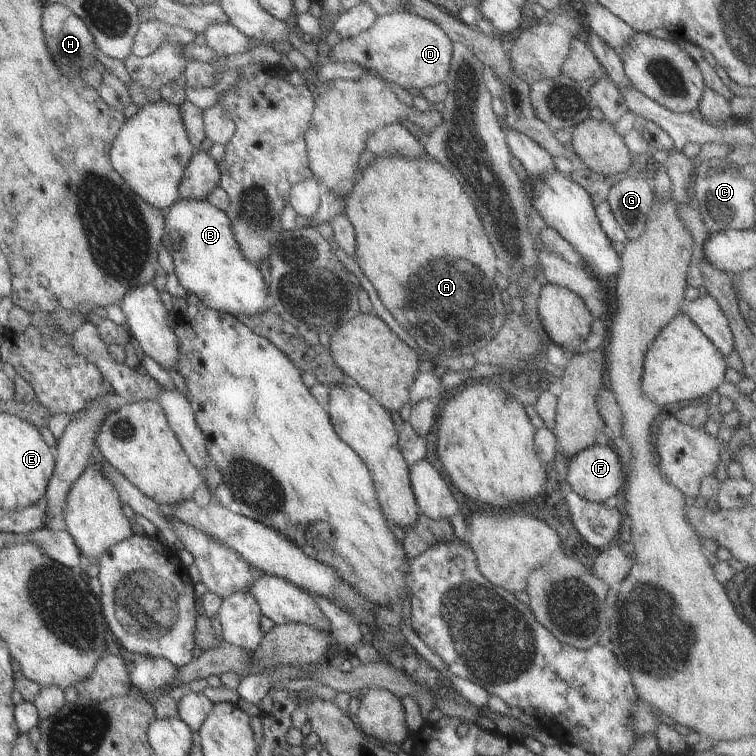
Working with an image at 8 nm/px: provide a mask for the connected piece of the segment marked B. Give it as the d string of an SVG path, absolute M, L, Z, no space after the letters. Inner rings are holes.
M178 199L165 217L165 228L161 244L174 261L174 273L180 286L195 295L208 309L236 317L254 317L269 310L268 288L260 268L245 257L236 241L228 216L224 211L204 201Z

